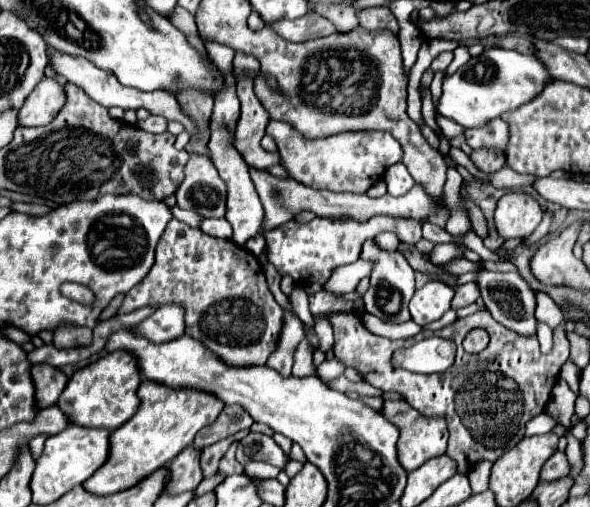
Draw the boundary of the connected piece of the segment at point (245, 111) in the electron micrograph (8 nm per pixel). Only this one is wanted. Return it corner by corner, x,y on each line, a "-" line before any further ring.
241,79
237,85
237,97
241,101
241,117
235,131
235,149
249,167
266,169
280,164
279,153
267,152
260,145
269,123
269,113
255,97
253,83
249,79

